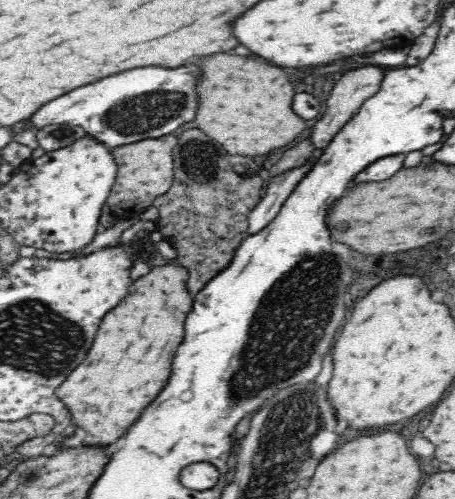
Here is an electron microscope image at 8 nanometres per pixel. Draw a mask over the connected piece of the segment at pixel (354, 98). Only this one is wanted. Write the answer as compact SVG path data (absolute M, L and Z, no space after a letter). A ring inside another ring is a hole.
M362 65L357 66L357 70L346 70L340 80L337 81L330 91L330 97L325 104L325 113L322 118L313 125L311 130L311 139L315 148L325 148L333 140L333 137L338 133L353 116L359 112L362 104L371 96L375 96L381 88L381 82L388 70L381 65Z

